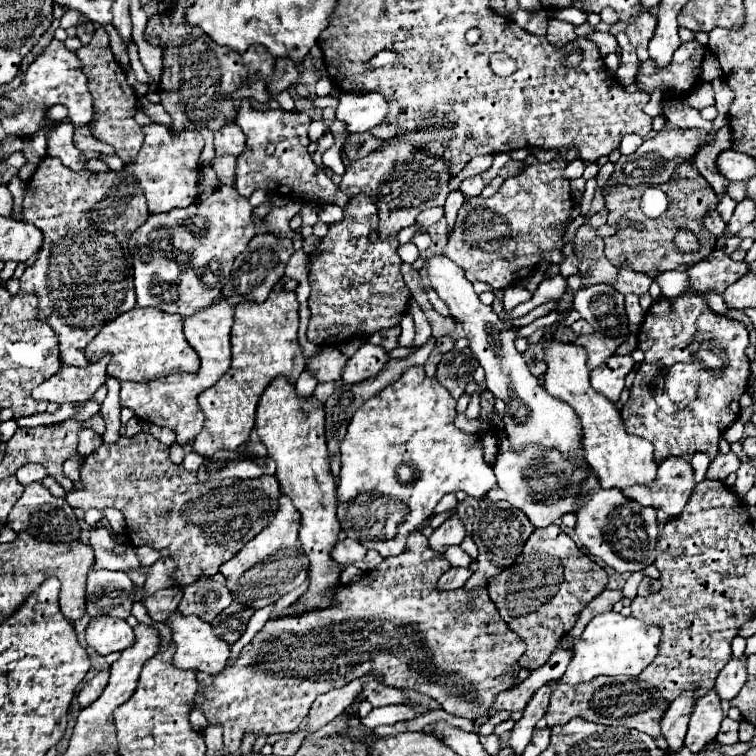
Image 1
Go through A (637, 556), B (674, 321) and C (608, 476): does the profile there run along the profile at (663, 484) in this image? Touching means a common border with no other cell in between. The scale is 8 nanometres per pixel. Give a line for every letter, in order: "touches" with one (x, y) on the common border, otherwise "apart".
A: touches (637, 502)
B: touches (674, 457)
C: touches (643, 484)

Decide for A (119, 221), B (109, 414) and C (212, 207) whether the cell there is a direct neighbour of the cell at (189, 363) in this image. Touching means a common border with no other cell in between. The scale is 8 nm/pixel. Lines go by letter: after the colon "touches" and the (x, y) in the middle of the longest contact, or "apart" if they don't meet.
A: touches (101, 329)
B: touches (114, 377)
C: touches (161, 310)

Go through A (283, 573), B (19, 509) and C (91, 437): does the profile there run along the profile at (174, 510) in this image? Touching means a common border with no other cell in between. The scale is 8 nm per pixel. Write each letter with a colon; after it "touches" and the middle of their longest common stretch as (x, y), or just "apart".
A: touches (254, 536)
B: touches (69, 503)
C: touches (94, 452)

